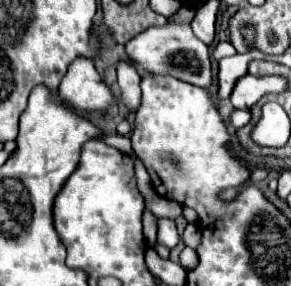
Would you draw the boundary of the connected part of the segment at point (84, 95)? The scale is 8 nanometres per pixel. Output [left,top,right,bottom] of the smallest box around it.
[60,57,114,113]

